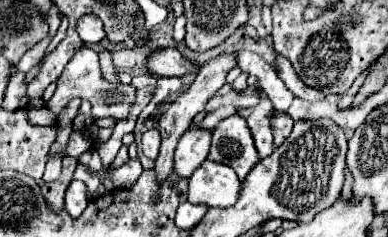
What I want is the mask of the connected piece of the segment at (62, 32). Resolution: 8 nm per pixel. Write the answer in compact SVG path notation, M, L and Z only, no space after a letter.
M63 16L63 22L61 22L61 24L60 24L60 26L57 30L56 35L53 37L53 39L51 40L51 42L48 45L47 49L45 50L44 56L51 53L57 47L59 42L61 42L61 40L63 40L63 38L65 38L67 27L68 27L68 20L67 20L67 18L65 18L65 16Z

